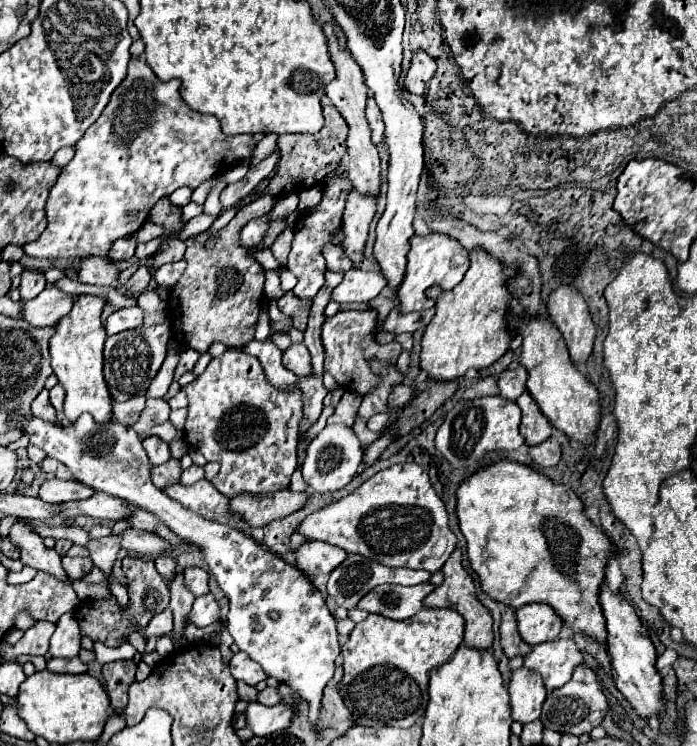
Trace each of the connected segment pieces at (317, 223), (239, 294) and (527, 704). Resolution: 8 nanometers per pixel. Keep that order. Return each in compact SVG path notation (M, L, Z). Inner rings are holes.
M346 175L330 179L330 183L326 187L326 193L322 197L322 203L312 213L306 213L298 219L296 235L294 235L294 243L292 243L292 251L288 255L286 267L298 277L298 285L294 287L292 293L300 299L314 299L318 289L324 283L326 261L322 257L322 247L324 247L324 243L330 241L330 233L334 233L334 229L340 229L340 225L342 225L344 201L346 201L350 189L352 189L352 185L350 185L350 179Z
M264 195L242 207L224 229L214 233L218 235L218 239L212 247L206 247L206 243L196 243L194 237L188 237L184 241L188 247L184 253L188 267L172 287L168 303L172 309L180 309L180 315L174 319L172 327L176 339L180 339L186 347L198 353L206 353L208 347L216 341L230 347L242 347L254 339L254 327L262 305L260 299L264 297L264 269L252 252L270 248L276 237L286 229L286 219L272 219L268 223L259 248L244 247L240 243L240 231L250 219L268 215L274 205L276 199L272 195Z
M526 667L512 671L508 681L508 695L514 721L524 725L540 717L540 709L546 699L546 687L536 671Z

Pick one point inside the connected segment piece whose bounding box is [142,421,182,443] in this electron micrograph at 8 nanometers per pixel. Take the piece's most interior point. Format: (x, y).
(166, 432)

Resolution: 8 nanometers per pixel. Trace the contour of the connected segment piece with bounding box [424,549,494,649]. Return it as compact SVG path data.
M456 549L450 559L446 561L446 565L442 567L444 573L444 583L440 587L434 589L434 593L430 593L424 601L426 607L434 607L434 609L456 609L464 621L466 621L466 629L464 629L464 645L470 649L492 649L492 615L490 611L476 599L476 589L472 583L472 577L468 575L468 571L462 567L462 553L460 549Z

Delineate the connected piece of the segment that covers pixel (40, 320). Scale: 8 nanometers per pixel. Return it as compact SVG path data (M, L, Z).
M56 287L44 289L36 299L22 301L20 305L20 319L28 321L34 327L48 327L56 325L60 317L70 313L74 295L66 295Z

